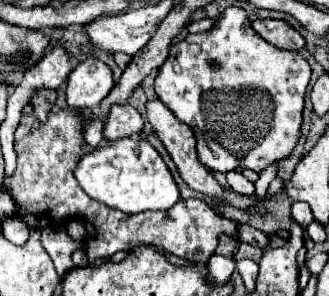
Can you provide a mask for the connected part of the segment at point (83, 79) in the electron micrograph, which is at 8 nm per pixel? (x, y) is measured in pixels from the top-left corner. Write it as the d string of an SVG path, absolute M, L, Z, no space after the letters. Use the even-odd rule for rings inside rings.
M87 58L77 64L67 80L67 104L69 108L93 108L111 92L113 76L105 62Z

